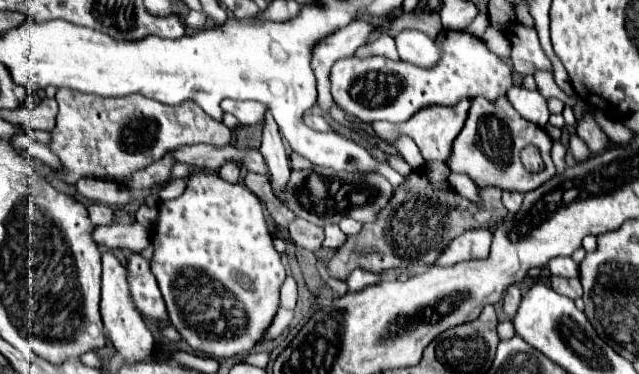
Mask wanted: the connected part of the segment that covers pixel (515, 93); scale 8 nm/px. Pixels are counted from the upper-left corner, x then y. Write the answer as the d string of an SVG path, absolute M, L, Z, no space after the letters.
M512 87L506 93L508 101L512 103L512 107L528 121L536 123L536 125L546 125L550 111L546 107L546 101L542 99L542 95L538 91L526 91L524 87Z

